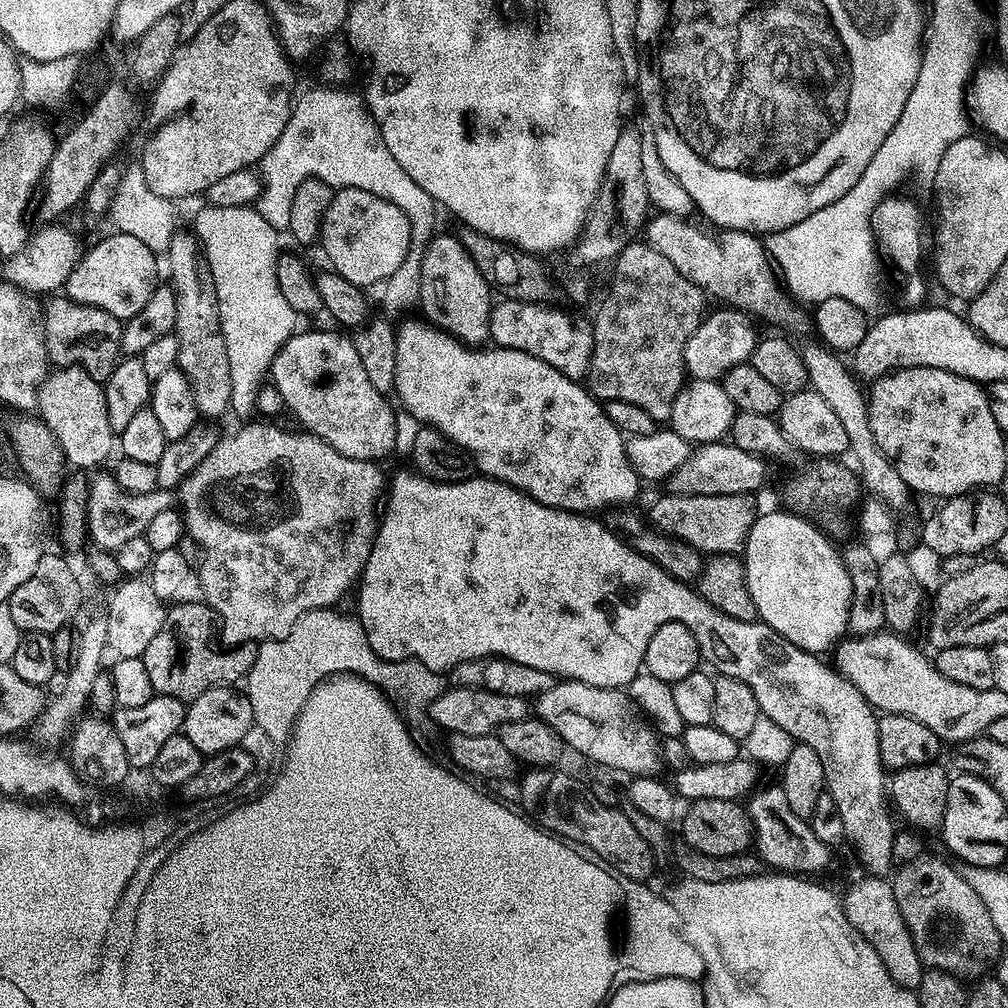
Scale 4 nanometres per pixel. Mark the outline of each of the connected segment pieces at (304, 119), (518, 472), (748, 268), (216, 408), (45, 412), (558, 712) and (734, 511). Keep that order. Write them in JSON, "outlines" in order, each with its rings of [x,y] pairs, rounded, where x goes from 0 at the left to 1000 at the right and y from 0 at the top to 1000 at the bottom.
{"outlines":[[[[337,85],[316,86],[310,87],[307,91],[300,92],[299,95],[297,92],[293,96],[290,112],[284,121],[284,129],[280,129],[276,141],[272,141],[272,145],[258,160],[256,164],[258,193],[254,195],[252,205],[255,210],[260,212],[260,216],[264,216],[264,220],[268,220],[268,224],[285,228],[288,224],[288,204],[292,197],[292,190],[296,188],[296,185],[301,179],[306,178],[323,181],[331,188],[338,187],[363,188],[367,192],[375,192],[375,196],[395,204],[395,208],[399,208],[399,212],[403,212],[403,216],[407,220],[407,242],[404,244],[403,254],[395,267],[391,268],[391,271],[384,274],[377,282],[365,282],[365,285],[362,286],[362,293],[372,305],[375,303],[385,310],[397,310],[408,303],[410,305],[417,295],[419,252],[434,229],[435,203],[433,197],[427,192],[423,192],[423,188],[419,188],[419,185],[415,185],[415,181],[411,181],[411,177],[407,177],[407,173],[403,173],[403,169],[399,169],[399,165],[395,165],[395,161],[391,161],[391,153],[387,153],[387,149],[383,149],[383,141],[379,141],[379,133],[375,129],[368,111],[365,110],[360,94],[352,95],[349,91],[341,91],[345,89]]],[[[414,315],[414,317],[405,317],[401,322],[396,322],[393,325],[393,366],[391,367],[391,379],[389,380],[391,386],[391,393],[394,393],[397,396],[397,401],[402,405],[404,412],[408,414],[410,417],[413,417],[417,423],[424,423],[426,425],[434,425],[443,437],[448,440],[453,440],[455,444],[459,444],[461,448],[464,449],[465,452],[468,453],[471,463],[473,465],[476,464],[481,473],[487,474],[489,476],[497,476],[499,480],[504,480],[508,484],[513,484],[514,487],[522,489],[526,494],[530,494],[534,498],[538,498],[542,502],[546,502],[547,504],[556,504],[559,508],[573,508],[576,510],[587,510],[590,509],[590,504],[599,504],[602,500],[619,500],[615,502],[623,502],[627,495],[630,494],[631,491],[635,488],[635,483],[637,483],[637,477],[634,472],[631,471],[631,467],[625,462],[625,458],[623,457],[623,451],[621,450],[621,446],[619,445],[619,441],[621,439],[620,430],[616,429],[613,423],[609,423],[609,419],[605,419],[605,415],[603,412],[599,410],[599,401],[596,398],[592,397],[590,393],[587,392],[586,389],[583,388],[582,384],[578,380],[566,377],[565,375],[562,375],[562,371],[558,371],[554,367],[550,367],[550,363],[542,363],[542,359],[538,359],[538,355],[530,355],[530,351],[522,351],[518,347],[510,347],[509,345],[494,345],[484,343],[477,347],[472,343],[465,343],[460,340],[458,337],[452,336],[451,333],[446,332],[445,329],[440,329],[437,325],[432,325],[429,321],[426,321],[424,317],[420,315]]],[[[648,213],[641,222],[641,241],[665,256],[673,272],[677,272],[677,276],[685,276],[685,280],[698,287],[705,297],[707,294],[710,298],[718,298],[714,300],[721,305],[745,312],[751,318],[759,317],[770,324],[767,326],[777,327],[787,334],[807,328],[808,317],[803,307],[801,310],[798,307],[801,305],[778,284],[759,239],[753,233],[722,228],[715,233],[718,234],[715,238],[709,238],[683,221],[687,220],[676,214]]],[[[175,228],[168,236],[165,251],[165,274],[171,277],[169,287],[175,298],[173,332],[177,339],[175,364],[188,379],[195,410],[202,415],[214,415],[227,408],[228,361],[224,355],[224,341],[218,330],[218,313],[210,273],[202,259],[198,239],[189,229]]],[[[75,361],[57,364],[49,368],[36,388],[39,416],[52,428],[58,442],[62,442],[63,455],[75,464],[95,466],[110,448],[113,448],[113,430],[105,415],[103,382]]],[[[556,675],[542,688],[531,691],[530,706],[560,734],[564,743],[576,746],[583,754],[596,758],[599,762],[608,762],[611,766],[620,766],[620,771],[650,770],[657,762],[657,734],[650,721],[637,709],[636,703],[622,686],[614,683],[585,681],[572,675]]],[[[658,490],[641,508],[646,523],[660,532],[688,542],[695,550],[734,550],[748,522],[752,505],[745,491],[700,490],[699,492],[668,492]]]]}

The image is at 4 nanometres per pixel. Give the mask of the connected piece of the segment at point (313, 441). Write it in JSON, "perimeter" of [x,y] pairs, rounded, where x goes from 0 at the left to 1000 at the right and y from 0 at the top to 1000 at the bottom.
{"perimeter":[[[274,419],[258,420],[262,421],[246,421],[227,433],[226,430],[219,432],[216,442],[212,442],[212,446],[208,446],[208,450],[200,454],[198,461],[179,479],[177,485],[177,504],[181,509],[186,535],[190,535],[198,543],[198,587],[202,590],[199,592],[201,598],[210,604],[220,619],[222,614],[220,635],[226,641],[263,635],[283,635],[292,625],[296,613],[300,613],[300,609],[336,600],[336,595],[348,583],[350,586],[354,582],[357,570],[361,567],[363,558],[367,554],[367,546],[371,542],[375,509],[383,492],[383,472],[381,476],[381,468],[374,457],[343,454],[343,450],[331,446],[331,442],[327,442],[322,437],[305,427],[285,429],[284,426],[277,425]]]}

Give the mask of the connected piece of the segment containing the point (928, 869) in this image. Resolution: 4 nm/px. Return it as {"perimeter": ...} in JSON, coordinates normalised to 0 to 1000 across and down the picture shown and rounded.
{"perimeter":[[[914,851],[890,860],[883,876],[887,883],[887,891],[891,895],[891,903],[895,903],[895,911],[903,923],[903,931],[907,942],[911,944],[913,955],[918,961],[937,964],[940,968],[947,968],[953,974],[967,973],[975,969],[976,964],[985,959],[994,945],[994,934],[982,907],[978,907],[978,899],[974,899],[974,891],[958,879],[951,864],[943,861],[935,853],[921,853]]]}

